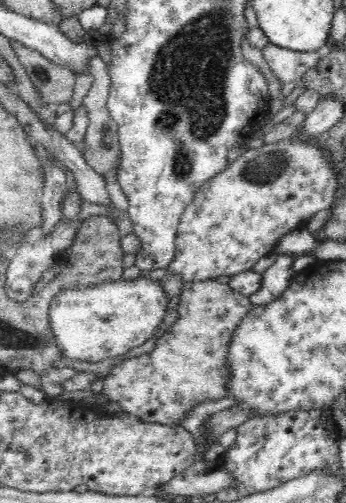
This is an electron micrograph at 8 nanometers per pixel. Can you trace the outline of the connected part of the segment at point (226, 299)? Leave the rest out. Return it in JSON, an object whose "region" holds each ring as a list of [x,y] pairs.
{"region":[[[215,279],[197,282],[184,282],[179,295],[178,318],[174,327],[162,337],[158,337],[151,352],[141,354],[135,359],[129,359],[114,366],[111,373],[104,379],[103,394],[112,401],[119,403],[127,415],[135,415],[148,423],[164,425],[179,422],[195,404],[205,400],[226,398],[227,380],[231,376],[226,362],[227,352],[234,331],[241,323],[243,316],[251,310],[253,303],[249,297],[234,291],[229,285],[221,284]]]}

